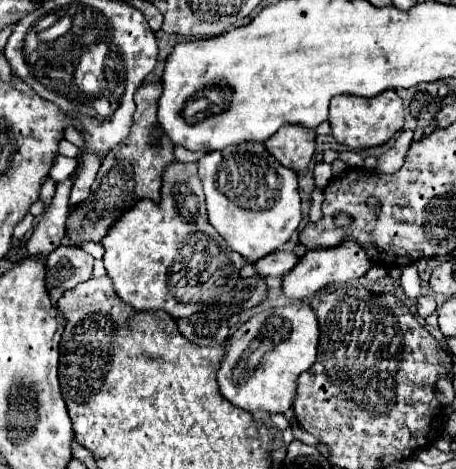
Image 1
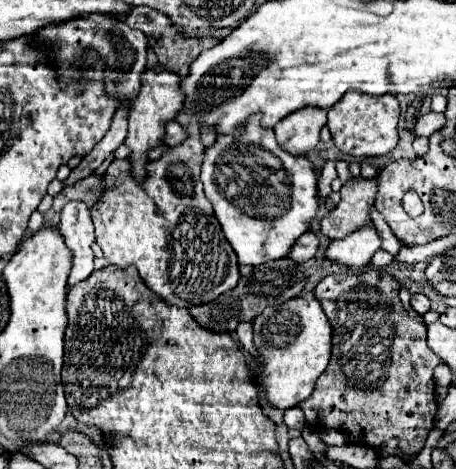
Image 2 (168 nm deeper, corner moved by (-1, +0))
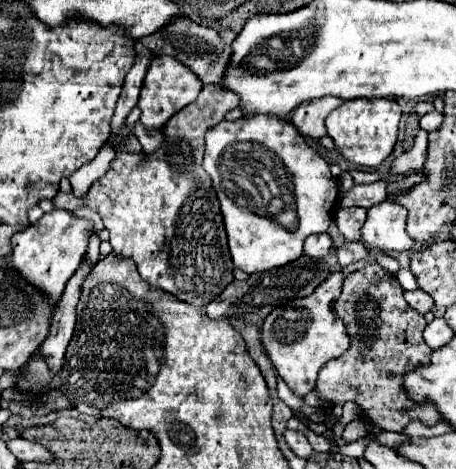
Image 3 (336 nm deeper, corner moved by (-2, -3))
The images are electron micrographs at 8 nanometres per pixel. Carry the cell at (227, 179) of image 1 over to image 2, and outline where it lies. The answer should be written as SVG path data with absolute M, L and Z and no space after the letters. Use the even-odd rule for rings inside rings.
M247 120L247 128L239 138L219 136L211 148L205 150L201 166L201 182L205 196L211 202L215 216L223 228L225 238L233 246L241 264L263 264L285 258L295 240L309 230L309 222L317 214L317 172L305 156L291 156L277 144L271 128L259 128L259 120Z

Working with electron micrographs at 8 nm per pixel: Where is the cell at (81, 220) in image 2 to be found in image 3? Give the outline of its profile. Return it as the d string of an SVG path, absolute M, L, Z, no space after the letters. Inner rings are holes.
M82 263L80 269L72 275L72 279L68 281L68 285L60 297L60 303L54 311L50 335L40 345L40 355L44 357L44 361L48 363L48 369L54 375L60 373L62 361L64 361L64 351L72 339L72 331L74 331L74 323L76 323L76 303L80 297L80 287L82 287L84 279L88 277L88 273L90 273L88 263Z

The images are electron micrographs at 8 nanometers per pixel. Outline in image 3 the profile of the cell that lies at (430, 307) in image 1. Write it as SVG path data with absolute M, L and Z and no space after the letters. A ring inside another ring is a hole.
M416 289L416 291L404 291L404 299L408 301L408 305L412 309L416 309L422 315L428 313L428 311L432 311L432 307L434 307L432 297L426 291L420 291L420 289Z

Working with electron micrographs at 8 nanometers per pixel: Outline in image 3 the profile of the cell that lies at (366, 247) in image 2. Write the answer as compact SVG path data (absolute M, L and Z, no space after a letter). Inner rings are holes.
M384 199L370 207L368 219L362 227L362 245L386 253L412 249L414 241L406 233L406 217L408 209L392 199Z

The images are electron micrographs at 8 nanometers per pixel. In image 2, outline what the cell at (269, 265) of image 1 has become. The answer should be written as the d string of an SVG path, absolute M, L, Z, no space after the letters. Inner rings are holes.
M305 232L291 248L289 256L295 264L303 264L307 262L315 252L317 252L317 246L319 246L319 240L313 236L313 232Z

